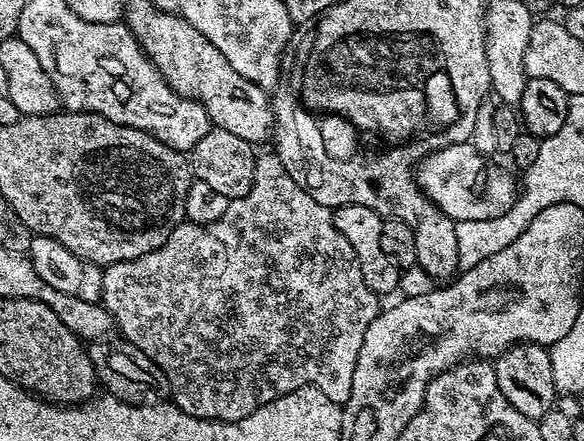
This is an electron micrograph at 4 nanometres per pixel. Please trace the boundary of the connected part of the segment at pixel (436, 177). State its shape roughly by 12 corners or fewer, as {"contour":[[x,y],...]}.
{"contour":[[469,141],[419,162],[416,183],[456,223],[498,220],[517,183]]}

